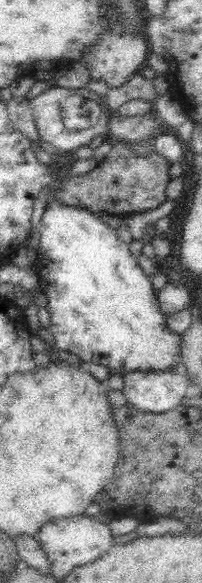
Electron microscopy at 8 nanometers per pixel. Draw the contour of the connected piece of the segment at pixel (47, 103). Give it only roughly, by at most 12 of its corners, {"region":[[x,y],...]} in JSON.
{"region":[[52,86],[29,99],[40,141],[67,152],[108,134],[103,106],[94,127],[70,132],[62,103],[74,89]]}

